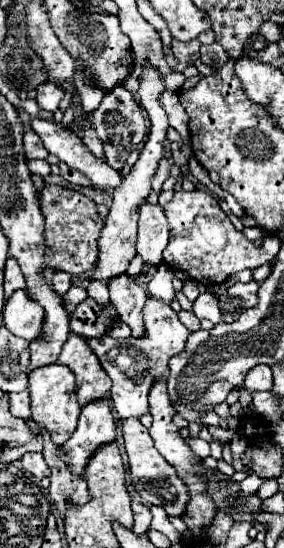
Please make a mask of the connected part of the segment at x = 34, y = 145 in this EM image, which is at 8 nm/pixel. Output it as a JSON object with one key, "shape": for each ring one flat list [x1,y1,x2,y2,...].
{"shape":[[34,131,24,133,24,153,26,153,26,159,46,159,48,157,46,147,42,145,40,137]]}

